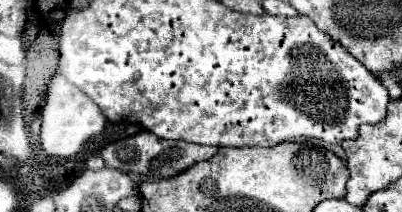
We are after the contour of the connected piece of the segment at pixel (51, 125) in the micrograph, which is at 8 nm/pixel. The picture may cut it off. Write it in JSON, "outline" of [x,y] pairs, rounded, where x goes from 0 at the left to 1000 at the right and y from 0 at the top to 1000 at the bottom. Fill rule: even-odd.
{"outline":[[[142,321],[134,363],[114,410],[109,476],[100,505],[100,675],[104,675],[104,703],[119,731],[179,741],[209,693],[209,675],[219,656],[254,627],[259,590],[264,590],[264,552],[249,524],[249,505],[229,467],[219,467],[199,429],[199,410],[189,410],[154,344],[144,344]]]}

